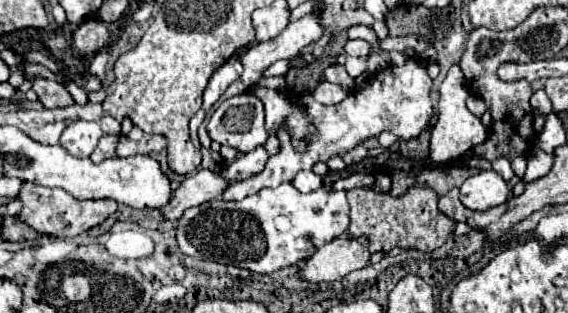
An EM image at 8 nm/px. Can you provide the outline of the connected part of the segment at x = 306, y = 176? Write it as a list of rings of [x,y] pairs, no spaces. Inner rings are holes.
[[[302,171],[302,173],[298,173],[298,175],[294,177],[292,185],[294,185],[298,191],[302,191],[302,193],[310,193],[310,191],[322,187],[322,177],[316,175],[314,171]]]

